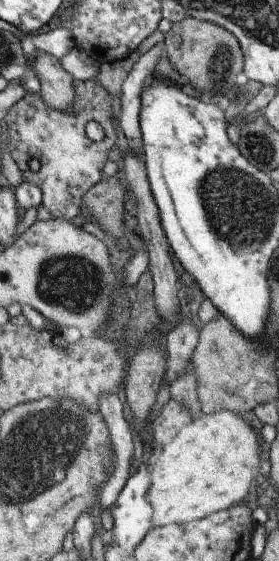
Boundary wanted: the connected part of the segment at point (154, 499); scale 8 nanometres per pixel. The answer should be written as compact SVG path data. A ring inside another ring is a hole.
M226 409L202 414L190 421L182 432L163 446L158 460L150 467L153 483L147 497L153 506L152 528L204 519L241 503L250 490L250 482L256 479L260 470L262 450L258 441L258 430L251 419L251 416Z

